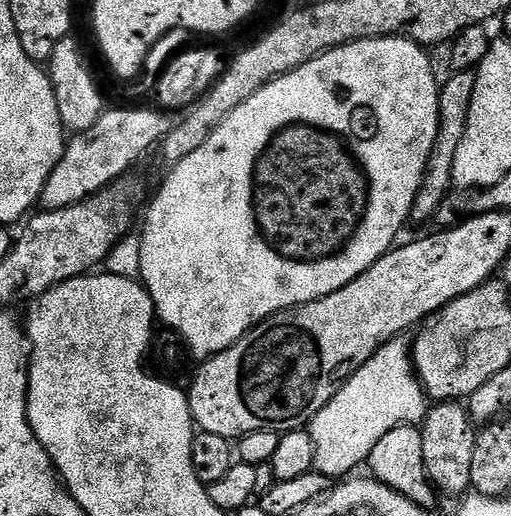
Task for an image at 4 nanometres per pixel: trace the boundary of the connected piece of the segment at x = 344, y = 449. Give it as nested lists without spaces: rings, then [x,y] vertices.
[[[388,342],[340,386],[334,399],[310,422],[315,472],[340,479],[359,470],[356,468],[367,462],[374,445],[387,432],[399,425],[419,426],[429,410],[430,398],[414,372],[409,342]]]

